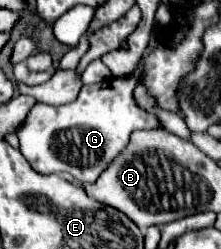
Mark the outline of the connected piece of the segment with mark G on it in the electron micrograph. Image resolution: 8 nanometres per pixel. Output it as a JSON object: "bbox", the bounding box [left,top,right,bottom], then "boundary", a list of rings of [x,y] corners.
{"bbox":[19,79,161,183],"boundary":[[[109,79],[107,83],[83,85],[73,103],[51,107],[35,103],[27,115],[25,127],[19,131],[21,153],[35,171],[41,173],[71,173],[83,183],[93,183],[101,171],[129,145],[129,135],[137,129],[161,127],[159,119],[135,103],[133,87],[137,79]]]}

